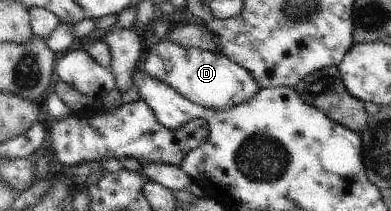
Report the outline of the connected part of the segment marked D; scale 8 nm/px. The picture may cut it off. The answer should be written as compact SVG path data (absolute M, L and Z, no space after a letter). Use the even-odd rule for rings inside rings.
M168 38L148 50L143 70L151 78L173 86L183 98L211 110L231 110L255 97L260 90L253 76L227 56L202 48L183 48L169 42Z

